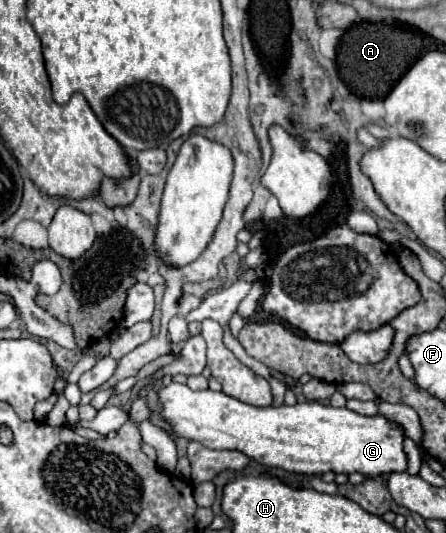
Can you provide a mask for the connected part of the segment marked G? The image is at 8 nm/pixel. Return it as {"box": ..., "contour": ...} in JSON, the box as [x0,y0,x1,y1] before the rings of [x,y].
{"box":[156,381,406,477],"contour":[[[174,381],[170,385],[160,385],[156,393],[162,405],[160,415],[170,425],[170,435],[174,439],[184,437],[188,441],[198,441],[210,449],[236,449],[266,467],[278,467],[284,471],[304,473],[304,475],[324,475],[326,471],[350,475],[358,471],[366,477],[376,477],[376,475],[388,475],[394,471],[406,471],[406,455],[402,451],[404,431],[402,427],[398,427],[396,423],[390,423],[382,415],[364,417],[346,407],[336,409],[332,405],[322,405],[320,401],[304,401],[292,407],[288,405],[254,407],[222,391],[212,391],[212,389],[192,391],[188,385],[180,385]]]}

